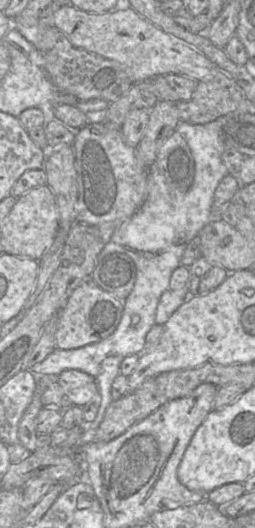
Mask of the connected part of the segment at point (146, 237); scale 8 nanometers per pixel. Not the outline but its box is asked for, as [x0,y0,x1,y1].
[30,115,230,444]

